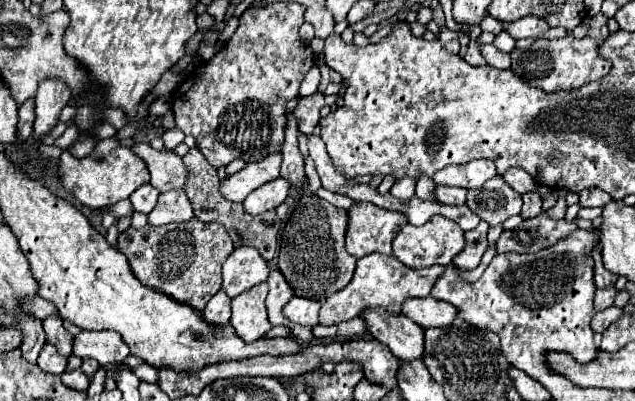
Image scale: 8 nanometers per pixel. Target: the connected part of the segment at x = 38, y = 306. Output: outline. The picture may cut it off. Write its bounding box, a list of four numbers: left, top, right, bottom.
[25,297,57,319]

